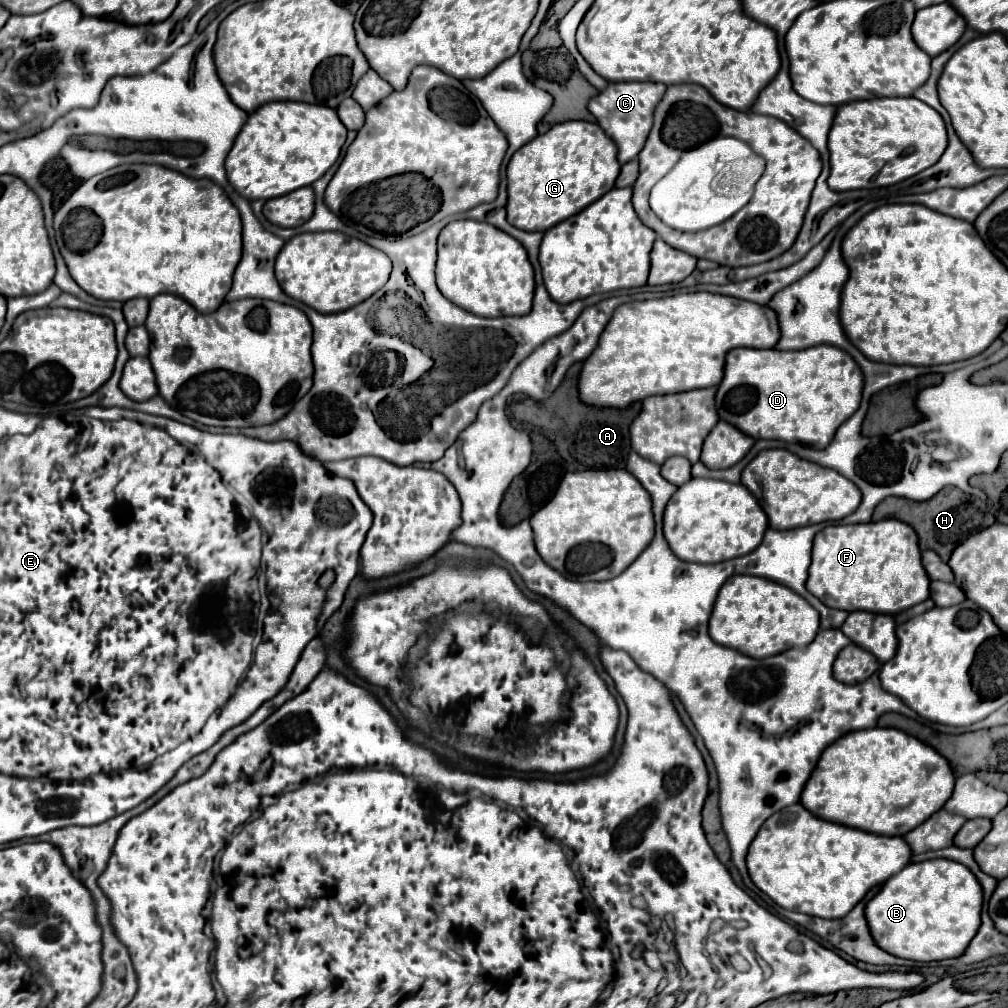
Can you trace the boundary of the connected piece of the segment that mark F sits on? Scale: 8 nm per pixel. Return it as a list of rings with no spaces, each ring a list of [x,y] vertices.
[[[901,520],[837,524],[817,532],[807,590],[839,610],[899,614],[929,598],[929,576],[921,564],[917,532]]]

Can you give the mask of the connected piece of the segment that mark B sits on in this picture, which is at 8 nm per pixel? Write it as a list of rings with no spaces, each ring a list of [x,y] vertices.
[[[935,858],[913,862],[891,876],[879,894],[869,900],[865,916],[877,946],[885,952],[907,960],[933,962],[957,958],[965,952],[979,930],[981,910],[983,888],[977,884],[975,874],[963,864]]]

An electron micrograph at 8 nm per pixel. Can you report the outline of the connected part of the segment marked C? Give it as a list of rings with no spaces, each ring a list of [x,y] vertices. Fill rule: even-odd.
[[[609,82],[609,86],[589,102],[589,112],[597,118],[603,132],[617,144],[619,156],[639,156],[651,132],[653,112],[665,90],[667,86],[659,82]]]

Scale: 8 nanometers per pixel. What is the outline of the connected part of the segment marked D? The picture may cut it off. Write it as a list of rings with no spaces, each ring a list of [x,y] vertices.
[[[821,344],[807,350],[733,348],[727,352],[725,376],[717,390],[717,410],[723,420],[751,438],[801,442],[827,448],[837,428],[859,410],[863,372],[847,352]]]

